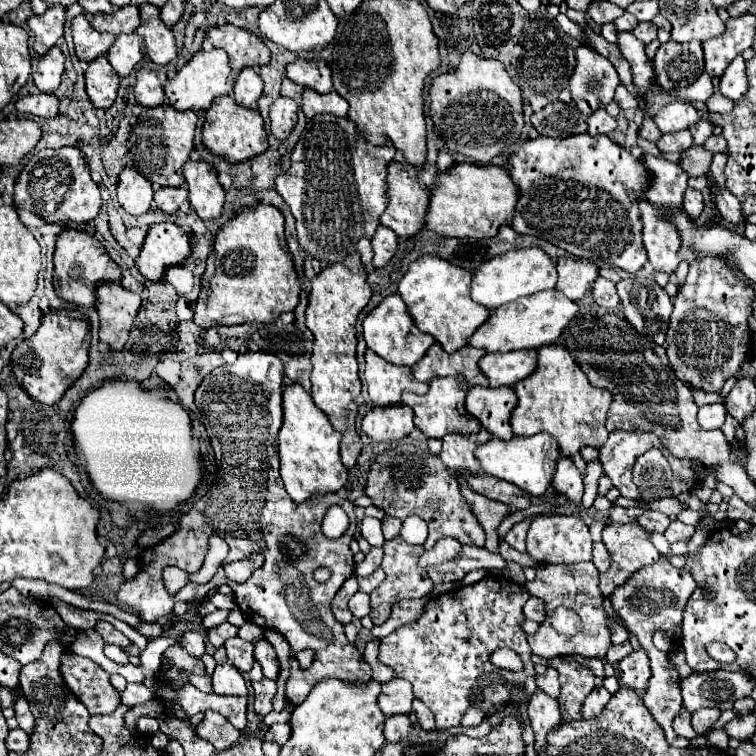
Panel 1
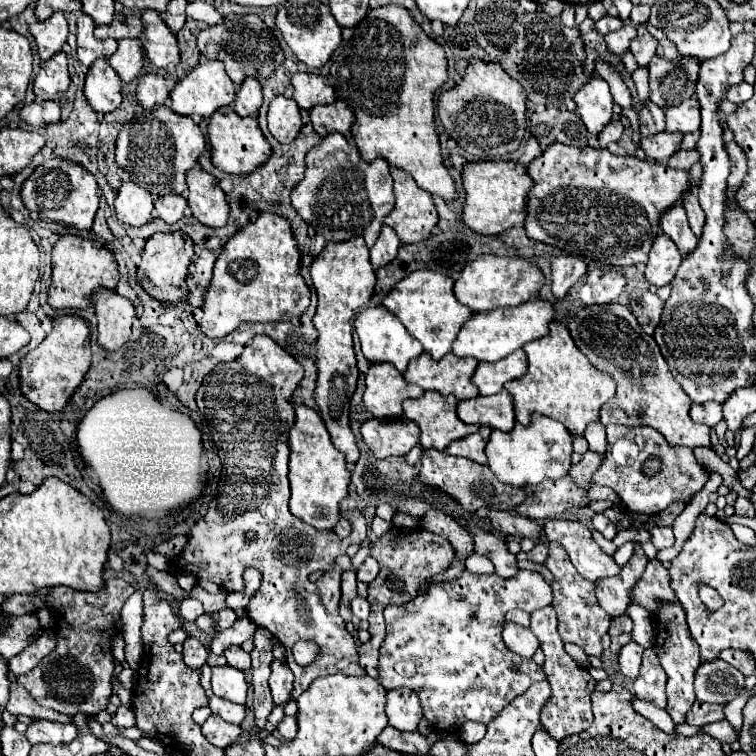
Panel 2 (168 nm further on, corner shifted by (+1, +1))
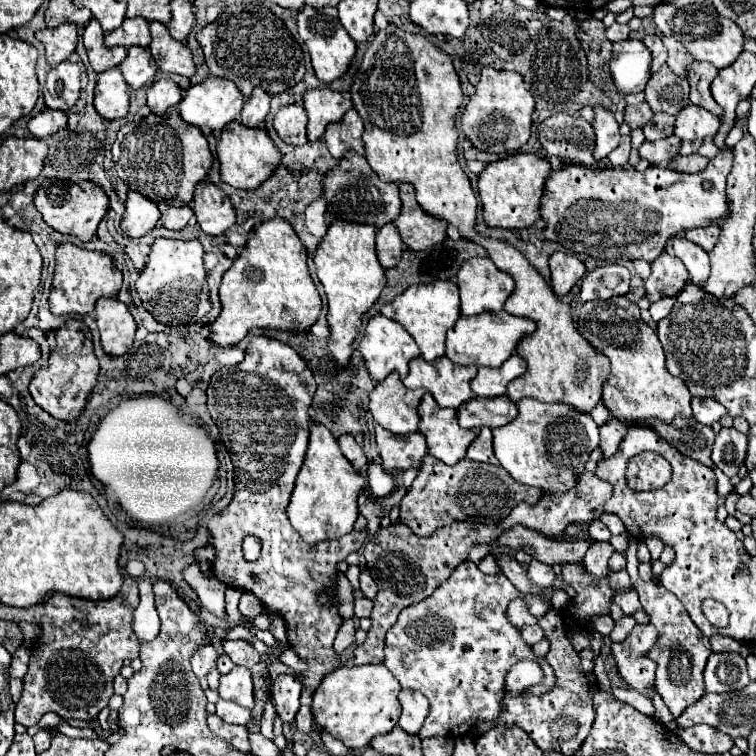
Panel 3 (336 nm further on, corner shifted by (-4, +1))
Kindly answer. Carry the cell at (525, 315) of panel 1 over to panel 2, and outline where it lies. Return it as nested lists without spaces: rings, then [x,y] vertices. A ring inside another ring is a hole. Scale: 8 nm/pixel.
[[[543,300],[527,302],[517,308],[501,308],[501,310],[473,314],[465,322],[465,326],[461,326],[451,352],[457,358],[475,358],[479,362],[497,362],[501,358],[505,358],[507,354],[523,348],[527,342],[549,334],[549,322],[553,318],[555,318],[553,306]]]

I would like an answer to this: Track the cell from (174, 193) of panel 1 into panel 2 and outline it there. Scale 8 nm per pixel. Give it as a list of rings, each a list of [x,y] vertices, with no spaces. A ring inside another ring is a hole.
[[[161,196],[155,202],[155,212],[161,220],[165,220],[167,224],[175,224],[185,216],[185,208],[187,208],[187,200],[183,196]]]

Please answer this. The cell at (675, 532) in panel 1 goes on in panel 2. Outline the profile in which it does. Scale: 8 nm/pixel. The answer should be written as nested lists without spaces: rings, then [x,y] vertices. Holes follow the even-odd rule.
[[[655,526],[655,528],[651,528],[649,530],[649,534],[651,534],[651,542],[653,542],[653,546],[655,548],[669,548],[669,546],[673,546],[673,542],[675,542],[675,538],[673,538],[673,530],[671,528],[663,528],[663,526]]]

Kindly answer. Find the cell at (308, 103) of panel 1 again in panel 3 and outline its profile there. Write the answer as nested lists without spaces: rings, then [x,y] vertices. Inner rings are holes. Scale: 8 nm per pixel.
[[[350,108],[346,112],[346,118],[342,118],[342,122],[334,122],[334,126],[326,128],[324,142],[330,150],[330,154],[336,160],[340,160],[348,148],[354,148],[358,154],[362,154],[364,152],[362,130],[364,130],[362,118],[358,116],[358,112],[354,108]]]

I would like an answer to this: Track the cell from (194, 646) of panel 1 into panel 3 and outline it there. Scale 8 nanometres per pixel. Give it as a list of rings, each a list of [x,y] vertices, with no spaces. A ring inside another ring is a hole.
[[[202,646],[196,650],[196,654],[192,656],[192,668],[194,668],[194,674],[198,678],[204,678],[212,668],[216,668],[216,658],[218,658],[218,652],[214,650],[214,646]]]

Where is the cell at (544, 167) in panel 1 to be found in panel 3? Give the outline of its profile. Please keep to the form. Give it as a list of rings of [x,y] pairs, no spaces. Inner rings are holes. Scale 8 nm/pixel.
[[[730,150],[720,152],[706,170],[696,174],[682,174],[658,166],[640,172],[634,168],[584,168],[576,162],[564,162],[544,184],[540,208],[542,220],[546,222],[544,236],[550,242],[598,260],[628,258],[654,262],[670,236],[724,218],[728,210],[724,188],[730,168]],[[704,182],[710,182],[712,188],[706,190]]]

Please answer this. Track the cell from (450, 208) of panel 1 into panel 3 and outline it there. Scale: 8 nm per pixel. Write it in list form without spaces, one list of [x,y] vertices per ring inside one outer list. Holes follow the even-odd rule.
[[[514,154],[486,164],[478,176],[478,194],[482,198],[484,222],[490,228],[528,228],[540,220],[540,196],[544,180],[552,172],[550,164],[538,154]]]

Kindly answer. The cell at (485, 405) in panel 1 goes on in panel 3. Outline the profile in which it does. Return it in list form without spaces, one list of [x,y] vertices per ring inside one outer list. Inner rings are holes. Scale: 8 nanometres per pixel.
[[[508,396],[498,398],[472,398],[458,408],[458,422],[462,428],[490,426],[498,428],[516,418],[516,404]]]

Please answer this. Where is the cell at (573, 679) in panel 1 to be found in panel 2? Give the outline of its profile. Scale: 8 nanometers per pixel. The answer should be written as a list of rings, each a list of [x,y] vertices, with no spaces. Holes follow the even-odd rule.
[[[551,606],[535,610],[531,614],[529,630],[537,636],[541,648],[543,648],[545,655],[543,670],[545,670],[547,680],[551,684],[551,698],[541,708],[539,722],[543,726],[543,730],[553,740],[561,742],[563,738],[567,738],[571,734],[583,732],[593,722],[593,712],[591,712],[591,700],[589,700],[589,696],[595,692],[595,680],[589,676],[589,672],[585,668],[577,666],[575,660],[563,650],[563,640],[561,640],[559,632],[557,632],[557,616],[555,616],[555,610]]]

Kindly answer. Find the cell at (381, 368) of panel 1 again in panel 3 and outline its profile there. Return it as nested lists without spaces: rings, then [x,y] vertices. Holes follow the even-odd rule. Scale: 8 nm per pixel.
[[[390,374],[370,392],[370,412],[382,428],[404,436],[418,430],[418,404],[424,394],[406,390],[398,374]]]

